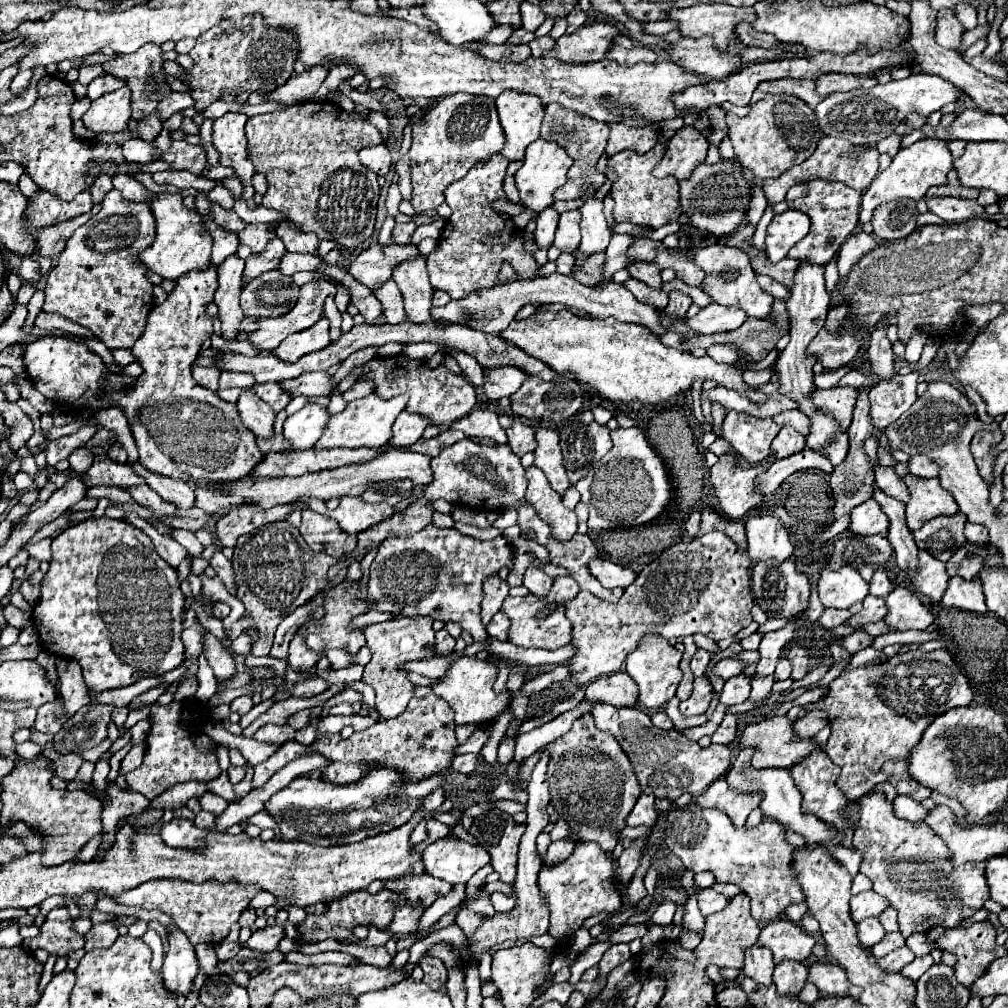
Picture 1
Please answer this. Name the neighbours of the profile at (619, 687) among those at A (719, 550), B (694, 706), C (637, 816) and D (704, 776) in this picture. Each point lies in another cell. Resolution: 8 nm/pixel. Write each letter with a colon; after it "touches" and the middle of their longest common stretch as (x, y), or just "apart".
A: touches (603, 675)
B: apart
C: apart
D: touches (613, 705)

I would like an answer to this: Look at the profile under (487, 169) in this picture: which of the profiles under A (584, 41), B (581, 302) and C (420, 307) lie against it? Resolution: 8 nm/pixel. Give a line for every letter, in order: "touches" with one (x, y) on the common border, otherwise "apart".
A: apart
B: touches (473, 291)
C: touches (428, 274)

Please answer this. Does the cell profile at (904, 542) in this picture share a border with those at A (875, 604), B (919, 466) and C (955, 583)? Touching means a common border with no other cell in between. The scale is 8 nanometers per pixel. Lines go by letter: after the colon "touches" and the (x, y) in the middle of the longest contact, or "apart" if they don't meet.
A: apart
B: apart
C: apart

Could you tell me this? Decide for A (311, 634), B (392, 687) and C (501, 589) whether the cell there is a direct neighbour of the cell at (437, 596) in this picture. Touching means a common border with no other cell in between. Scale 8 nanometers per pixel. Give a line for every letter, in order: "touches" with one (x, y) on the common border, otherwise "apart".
A: touches (367, 600)
B: touches (417, 615)
C: touches (482, 598)

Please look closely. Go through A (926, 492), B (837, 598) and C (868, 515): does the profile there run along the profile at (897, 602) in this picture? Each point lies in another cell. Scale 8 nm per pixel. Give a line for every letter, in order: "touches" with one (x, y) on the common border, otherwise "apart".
A: apart
B: apart
C: apart

